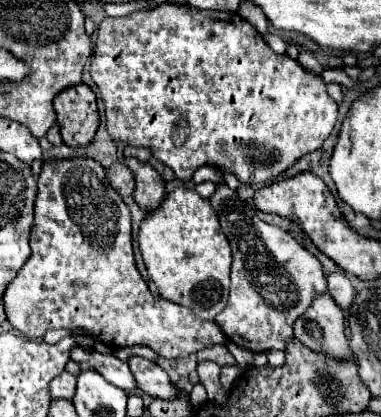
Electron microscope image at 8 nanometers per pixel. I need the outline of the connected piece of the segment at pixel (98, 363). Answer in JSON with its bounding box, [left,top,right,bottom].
[70,346,136,392]

